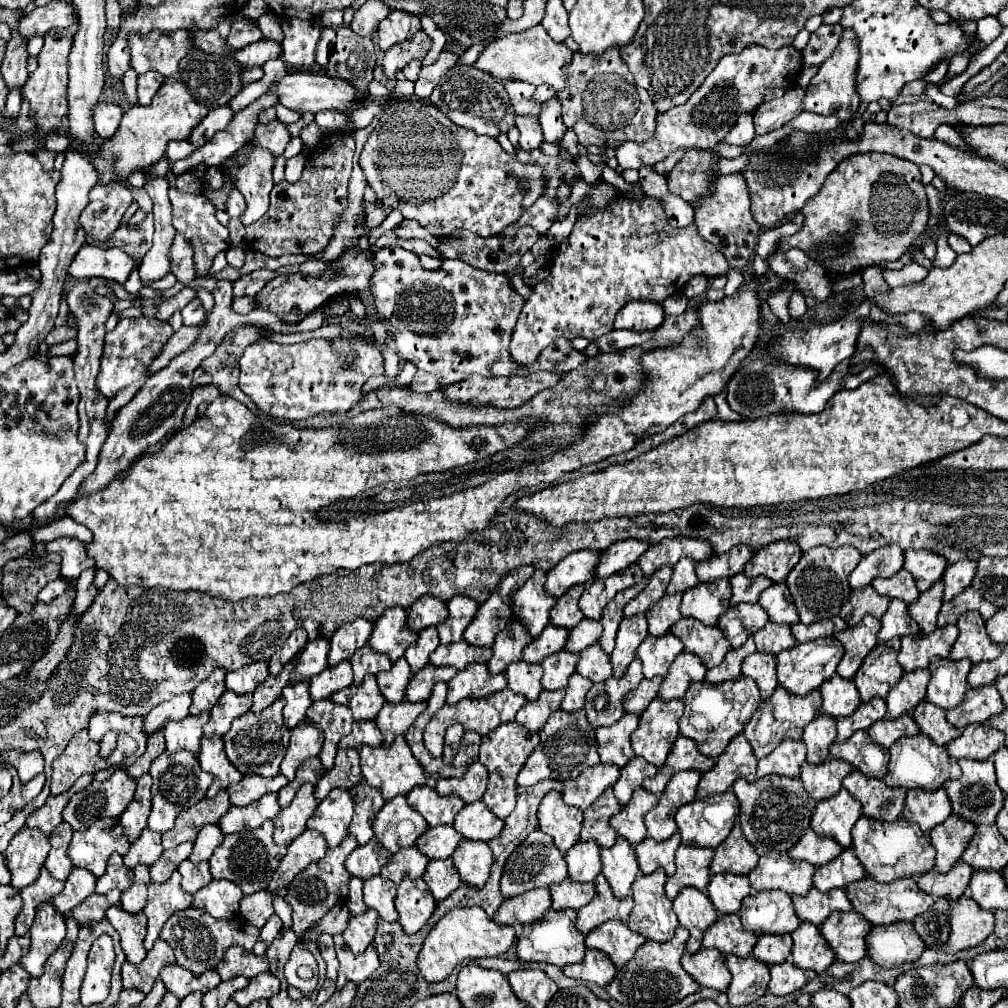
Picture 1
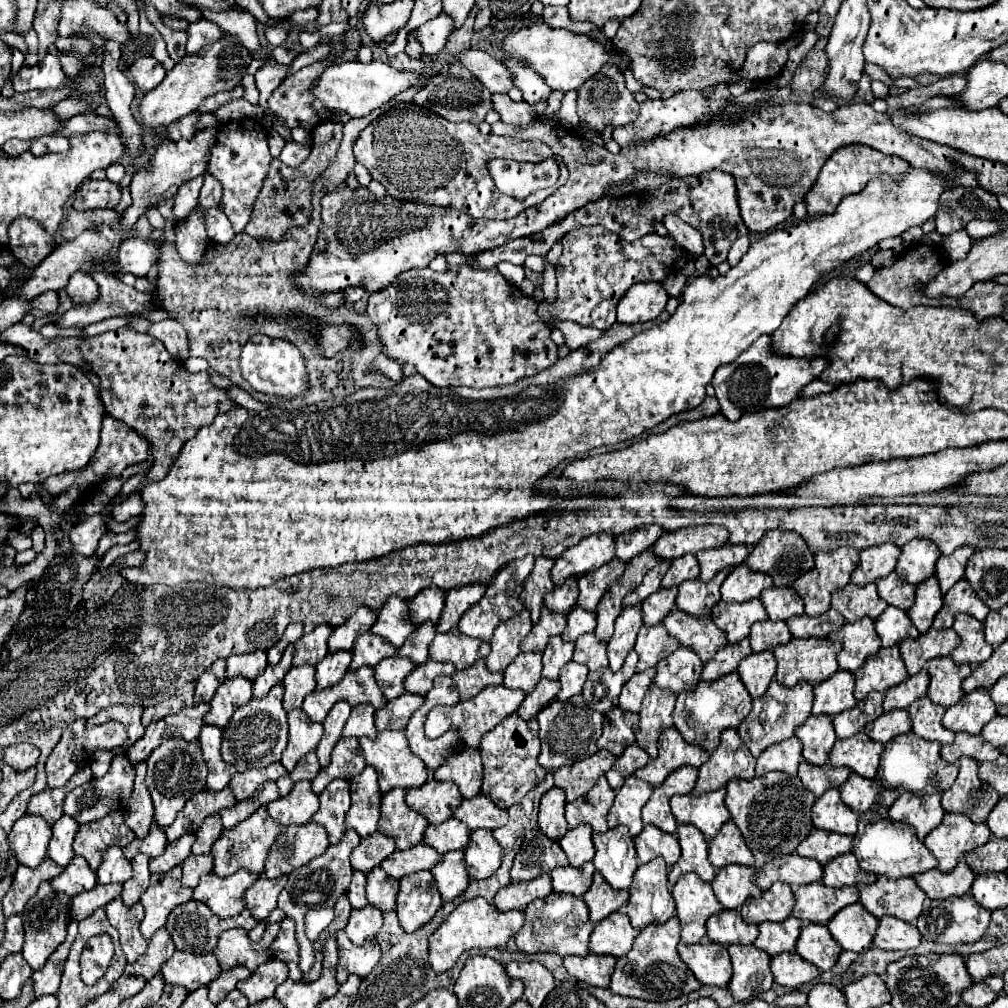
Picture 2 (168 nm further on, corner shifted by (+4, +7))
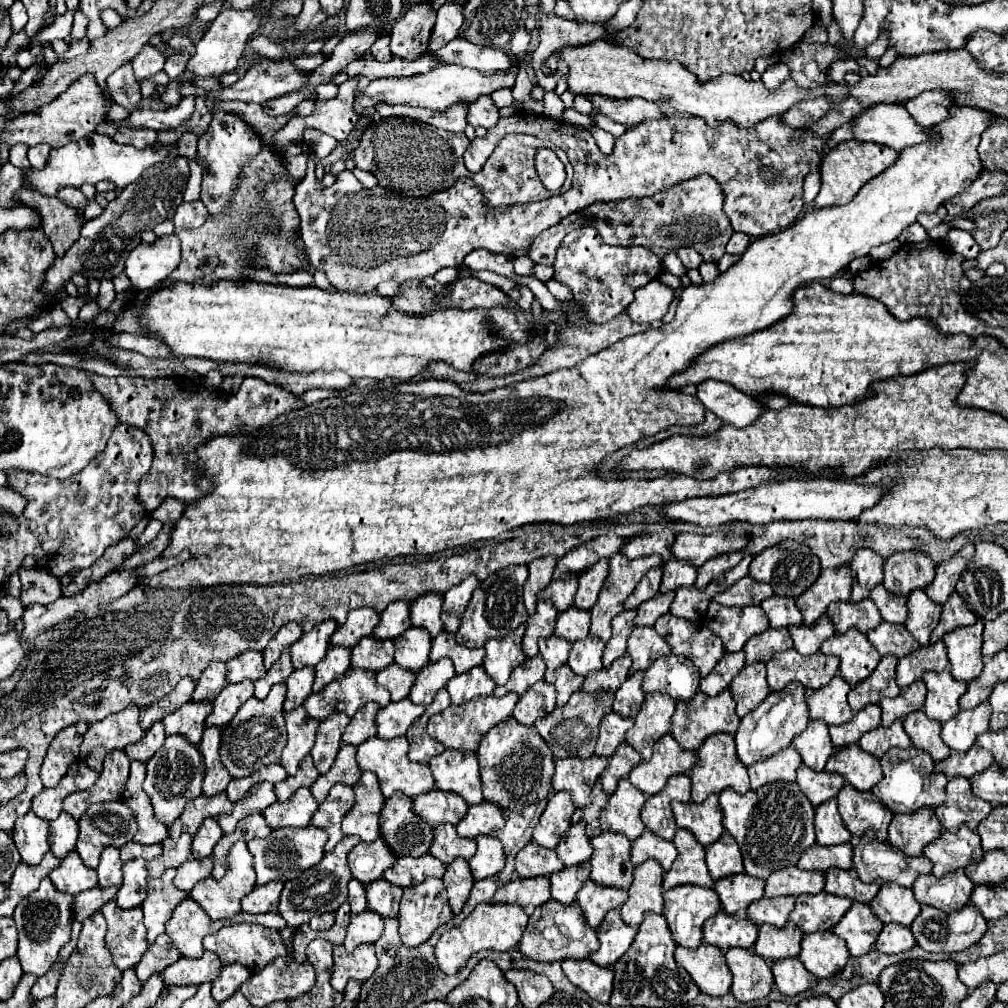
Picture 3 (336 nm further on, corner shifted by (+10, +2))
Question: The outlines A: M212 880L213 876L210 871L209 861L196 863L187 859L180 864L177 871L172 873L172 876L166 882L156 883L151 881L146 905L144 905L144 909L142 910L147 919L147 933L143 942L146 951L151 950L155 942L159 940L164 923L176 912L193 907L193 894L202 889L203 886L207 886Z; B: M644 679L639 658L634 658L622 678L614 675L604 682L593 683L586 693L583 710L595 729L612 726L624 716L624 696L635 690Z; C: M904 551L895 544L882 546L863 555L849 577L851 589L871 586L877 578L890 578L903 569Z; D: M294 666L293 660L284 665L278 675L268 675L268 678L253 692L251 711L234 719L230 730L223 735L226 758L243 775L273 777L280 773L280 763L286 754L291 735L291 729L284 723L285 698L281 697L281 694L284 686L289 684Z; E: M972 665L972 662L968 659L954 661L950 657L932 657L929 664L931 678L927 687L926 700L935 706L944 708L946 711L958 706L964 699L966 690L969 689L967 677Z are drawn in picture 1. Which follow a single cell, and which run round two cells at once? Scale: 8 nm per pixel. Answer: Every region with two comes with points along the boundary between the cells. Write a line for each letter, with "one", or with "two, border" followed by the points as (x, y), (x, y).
A: two, border (177, 870), (181, 876), (180, 886), (192, 895)
B: one
C: one
D: two, border (280, 697), (258, 712), (251, 711)
E: one

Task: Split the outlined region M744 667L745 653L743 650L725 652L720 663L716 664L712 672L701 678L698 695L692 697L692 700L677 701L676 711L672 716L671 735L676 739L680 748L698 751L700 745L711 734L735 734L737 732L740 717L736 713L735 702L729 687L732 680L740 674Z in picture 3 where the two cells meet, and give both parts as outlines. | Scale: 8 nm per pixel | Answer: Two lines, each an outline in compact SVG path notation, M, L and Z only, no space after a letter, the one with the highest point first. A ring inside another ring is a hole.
M725 652L719 664L713 668L712 672L701 678L699 693L706 696L717 696L719 692L729 689L730 683L736 678L745 667L745 653Z
M729 689L719 692L717 696L706 696L698 693L696 697L692 697L692 700L677 701L676 711L672 716L671 735L676 739L680 748L698 751L700 745L711 734L735 734L739 722L740 717L736 713L735 702Z

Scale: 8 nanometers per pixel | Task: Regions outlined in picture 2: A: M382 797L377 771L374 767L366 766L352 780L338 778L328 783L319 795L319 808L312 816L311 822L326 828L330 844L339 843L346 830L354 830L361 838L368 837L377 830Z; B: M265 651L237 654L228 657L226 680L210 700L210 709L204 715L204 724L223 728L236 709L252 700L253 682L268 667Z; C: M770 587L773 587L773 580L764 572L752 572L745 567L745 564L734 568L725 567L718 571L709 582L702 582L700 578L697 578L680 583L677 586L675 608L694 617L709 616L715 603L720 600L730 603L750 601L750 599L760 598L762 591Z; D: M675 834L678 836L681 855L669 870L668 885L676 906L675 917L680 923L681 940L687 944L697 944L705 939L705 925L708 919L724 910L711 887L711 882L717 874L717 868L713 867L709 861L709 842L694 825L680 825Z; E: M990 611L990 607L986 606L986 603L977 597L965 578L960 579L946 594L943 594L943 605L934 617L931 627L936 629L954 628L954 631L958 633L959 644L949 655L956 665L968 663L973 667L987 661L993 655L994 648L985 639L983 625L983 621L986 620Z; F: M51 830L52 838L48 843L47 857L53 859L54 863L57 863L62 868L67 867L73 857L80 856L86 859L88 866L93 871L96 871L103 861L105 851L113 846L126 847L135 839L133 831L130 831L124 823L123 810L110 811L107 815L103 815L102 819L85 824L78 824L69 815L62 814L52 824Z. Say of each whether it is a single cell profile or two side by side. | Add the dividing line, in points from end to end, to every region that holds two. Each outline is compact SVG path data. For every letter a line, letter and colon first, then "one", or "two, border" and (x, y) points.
A: two, border (349, 780), (350, 804), (344, 815), (344, 825), (347, 829)
B: two, border (227, 678), (241, 675), (253, 681)
C: two, border (732, 568), (721, 583), (721, 599)
D: two, border (710, 884), (693, 871), (688, 871), (684, 872), (671, 888)
E: two, border (982, 622), (974, 616), (960, 612), (954, 618), (953, 627)
F: two, border (79, 824), (72, 842), (74, 856)

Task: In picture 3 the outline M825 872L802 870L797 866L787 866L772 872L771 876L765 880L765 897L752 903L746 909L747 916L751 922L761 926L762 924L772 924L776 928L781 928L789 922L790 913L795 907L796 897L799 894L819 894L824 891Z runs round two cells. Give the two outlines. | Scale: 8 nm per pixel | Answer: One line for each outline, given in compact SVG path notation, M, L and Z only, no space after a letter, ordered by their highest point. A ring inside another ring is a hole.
M787 866L772 872L765 880L765 897L795 896L799 894L819 894L824 891L825 872L802 870L797 866Z
M791 895L776 898L762 897L748 906L745 912L749 920L757 926L772 924L776 928L781 928L789 922L789 916L795 903L796 897Z

